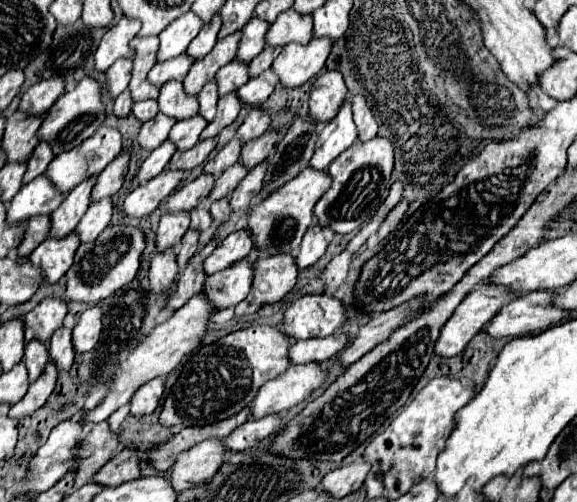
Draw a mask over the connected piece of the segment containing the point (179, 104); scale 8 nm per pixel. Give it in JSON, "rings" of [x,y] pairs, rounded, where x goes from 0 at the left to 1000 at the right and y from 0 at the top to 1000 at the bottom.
{"rings":[[[295,159],[277,179],[274,211],[284,227],[305,239],[315,239],[315,235],[343,227],[343,191],[322,191],[315,163]]]}

